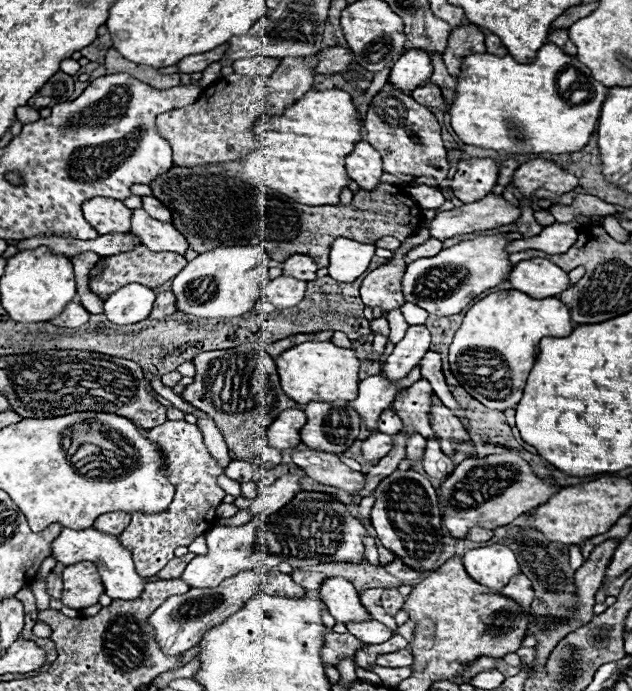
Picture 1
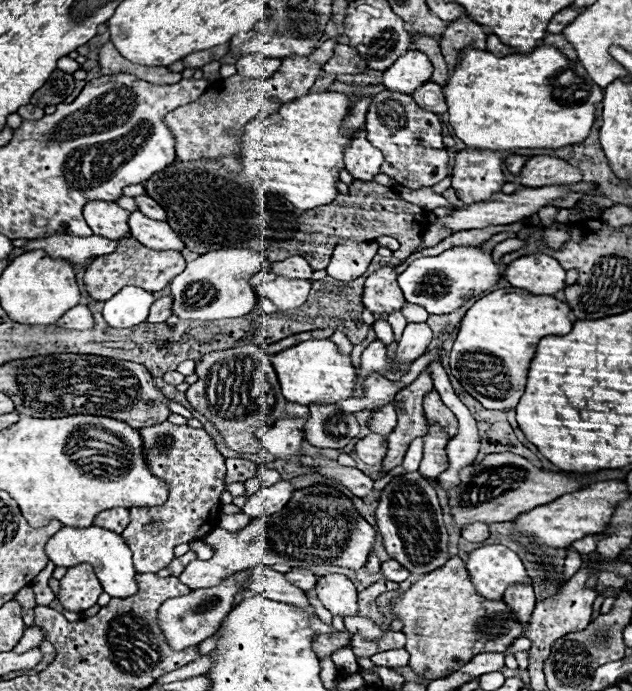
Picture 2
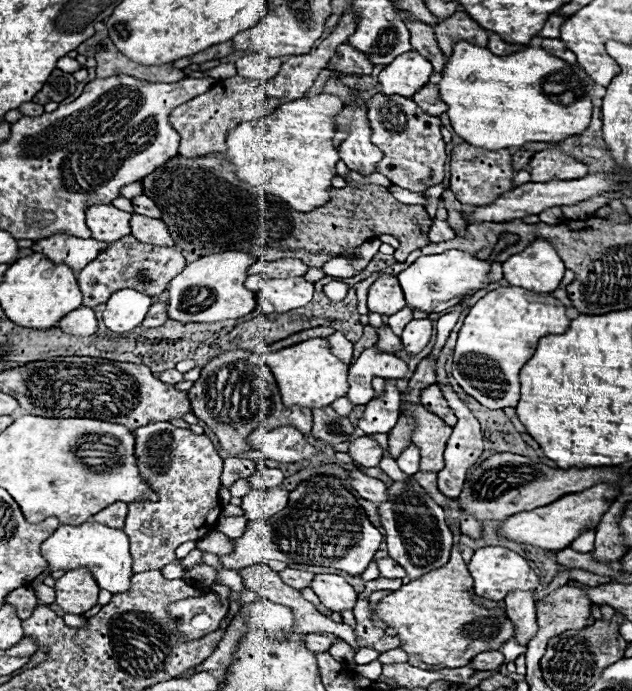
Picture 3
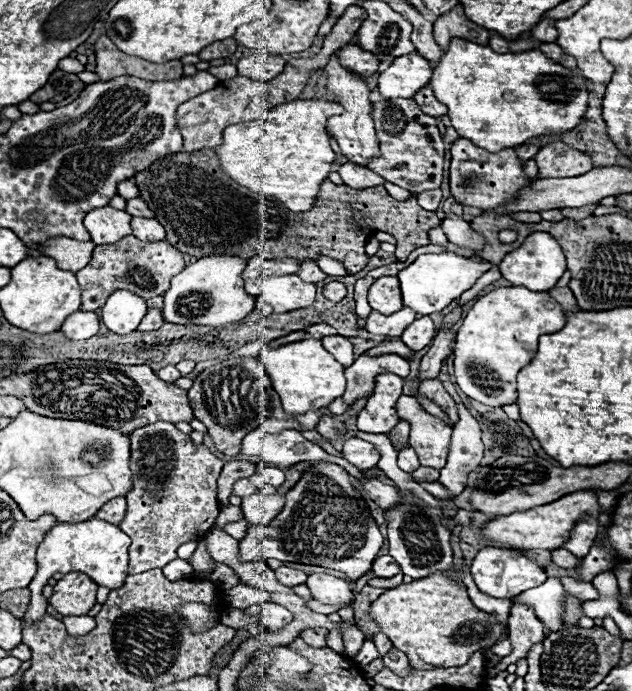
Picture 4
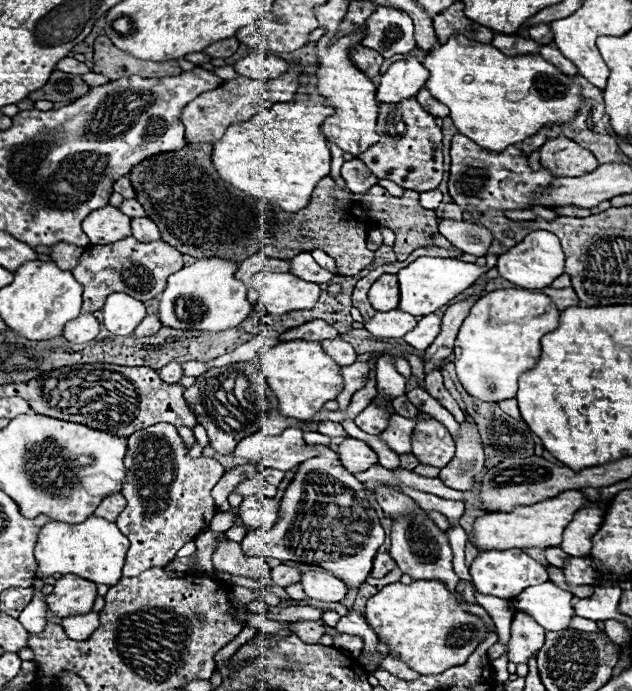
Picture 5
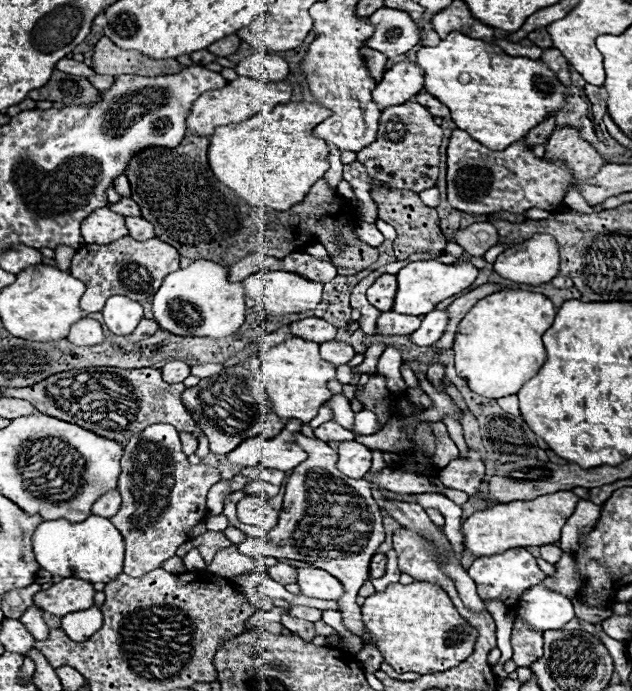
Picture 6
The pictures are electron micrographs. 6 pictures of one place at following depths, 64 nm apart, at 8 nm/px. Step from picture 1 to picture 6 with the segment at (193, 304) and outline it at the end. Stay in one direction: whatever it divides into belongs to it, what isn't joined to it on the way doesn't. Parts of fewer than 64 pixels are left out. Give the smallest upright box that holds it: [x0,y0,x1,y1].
[152,260,244,338]

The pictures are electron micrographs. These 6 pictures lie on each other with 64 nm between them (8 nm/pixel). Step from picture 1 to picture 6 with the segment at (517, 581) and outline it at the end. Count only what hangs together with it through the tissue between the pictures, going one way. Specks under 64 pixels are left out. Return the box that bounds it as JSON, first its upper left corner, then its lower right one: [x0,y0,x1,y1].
[512,620,542,668]

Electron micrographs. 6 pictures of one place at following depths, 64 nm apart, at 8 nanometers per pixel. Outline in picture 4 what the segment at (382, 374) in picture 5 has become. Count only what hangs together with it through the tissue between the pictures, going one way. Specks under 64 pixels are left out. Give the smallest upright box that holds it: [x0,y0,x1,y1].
[356,372,404,432]

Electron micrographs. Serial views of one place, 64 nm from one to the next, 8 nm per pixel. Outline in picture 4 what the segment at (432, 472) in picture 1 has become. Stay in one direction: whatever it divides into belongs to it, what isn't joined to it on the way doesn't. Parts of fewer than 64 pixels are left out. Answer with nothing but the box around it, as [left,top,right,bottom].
[396,396,452,468]

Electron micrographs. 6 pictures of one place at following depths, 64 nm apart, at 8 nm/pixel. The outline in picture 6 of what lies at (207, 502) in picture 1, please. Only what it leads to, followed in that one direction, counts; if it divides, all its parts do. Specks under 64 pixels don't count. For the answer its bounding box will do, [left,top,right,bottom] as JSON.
[112,424,220,576]

